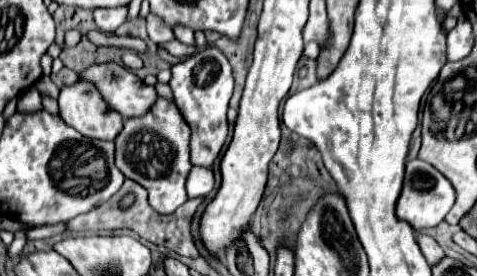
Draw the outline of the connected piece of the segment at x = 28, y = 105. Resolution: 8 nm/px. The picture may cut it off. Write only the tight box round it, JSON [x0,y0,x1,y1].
[18,86,44,114]

